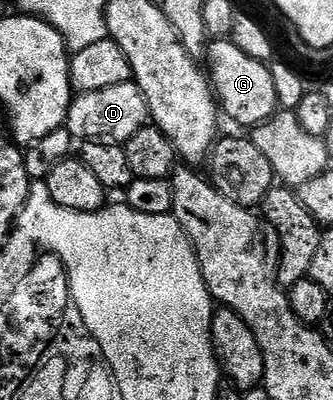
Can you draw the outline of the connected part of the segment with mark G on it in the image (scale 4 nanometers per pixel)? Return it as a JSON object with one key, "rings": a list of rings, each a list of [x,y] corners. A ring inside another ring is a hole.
{"rings":[[[216,37],[207,44],[208,67],[206,74],[218,100],[218,107],[240,127],[251,129],[264,123],[278,110],[278,93],[274,93],[272,68],[267,62],[250,57],[238,49],[231,38]]]}

